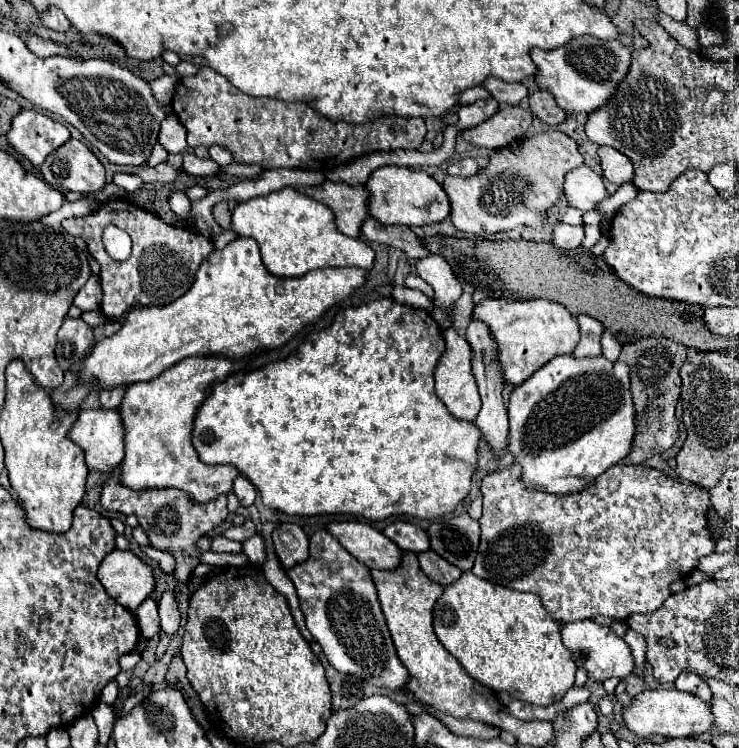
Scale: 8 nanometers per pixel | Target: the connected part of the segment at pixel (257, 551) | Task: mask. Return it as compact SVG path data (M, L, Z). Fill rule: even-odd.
M256 534L250 539L242 542L243 553L248 557L249 562L256 566L262 566L266 555L263 539Z

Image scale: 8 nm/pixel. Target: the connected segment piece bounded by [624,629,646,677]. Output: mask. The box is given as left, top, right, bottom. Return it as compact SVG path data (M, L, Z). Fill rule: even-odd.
M628 631L626 635L624 635L624 641L628 643L628 647L632 649L632 655L634 655L634 661L636 661L636 675L640 675L642 677L642 671L644 671L644 653L646 653L646 641L644 641L644 637L640 635L640 633L636 633L636 631Z

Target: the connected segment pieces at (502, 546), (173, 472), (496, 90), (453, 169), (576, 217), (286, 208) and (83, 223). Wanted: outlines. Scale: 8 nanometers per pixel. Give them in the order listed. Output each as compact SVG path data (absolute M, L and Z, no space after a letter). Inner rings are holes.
M512 463L482 481L484 511L480 517L480 549L472 573L516 591L536 593L546 611L564 623L606 615L624 621L634 613L652 613L668 599L670 583L692 571L700 557L714 551L706 529L710 493L694 483L676 481L658 469L614 465L582 491L552 495L524 489L522 469Z
M190 357L186 361L180 361L180 365L174 365L172 369L166 369L156 381L146 381L144 385L130 385L126 387L122 407L118 407L122 425L124 425L124 459L120 463L120 483L132 491L144 491L144 489L166 489L174 487L184 491L194 503L208 503L220 495L228 495L232 491L232 481L238 475L236 467L228 465L206 465L198 459L196 449L192 447L192 423L196 417L198 407L208 397L208 391L212 385L224 381L228 375L236 373L244 361L228 361L226 357Z
M488 77L482 83L484 89L488 89L488 93L492 97L496 97L500 103L510 103L510 105L518 105L524 97L528 97L528 89L522 83L506 83L498 77Z
M470 157L460 159L448 167L448 175L454 175L454 177L472 177L478 173L480 173L480 165L476 159L470 159Z
M570 207L570 209L564 209L560 215L558 215L558 221L562 223L574 223L574 225L582 225L582 211Z
M292 187L238 203L232 213L230 231L238 237L256 239L262 263L276 277L302 277L308 271L322 267L370 269L374 261L374 251L364 241L344 237L336 229L330 209L324 209L324 205L304 197Z
M126 199L106 201L86 217L66 219L62 227L72 237L82 237L88 245L90 255L100 263L100 285L104 293L100 309L110 319L120 319L136 307L162 307L182 297L194 283L194 275L200 263L214 251L214 245L208 237L194 233L188 227L172 227L158 215L150 215L148 211ZM106 225L116 225L128 231L132 239L132 253L126 261L114 261L106 253L102 245L102 231Z

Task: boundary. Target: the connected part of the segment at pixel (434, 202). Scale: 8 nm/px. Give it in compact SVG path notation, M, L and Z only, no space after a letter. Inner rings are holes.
M380 167L366 181L366 189L370 193L368 211L384 225L430 225L450 215L448 195L442 185L424 171L414 171L410 167Z

